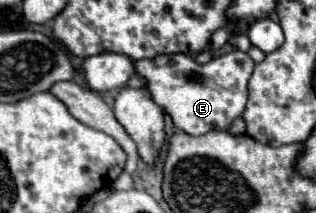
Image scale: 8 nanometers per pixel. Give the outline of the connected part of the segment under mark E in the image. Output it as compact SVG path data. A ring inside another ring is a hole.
M232 50L208 64L198 64L190 54L158 54L134 62L136 76L146 80L152 100L172 118L174 126L190 136L202 136L212 130L228 130L246 106L246 84L254 62L246 52Z

